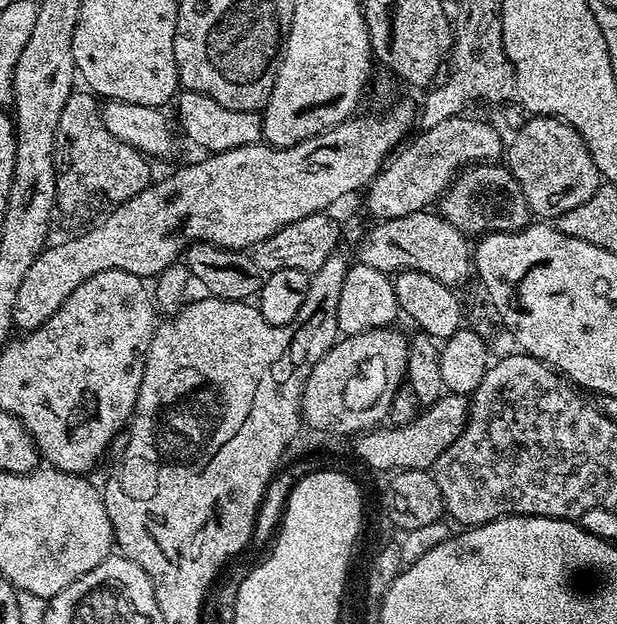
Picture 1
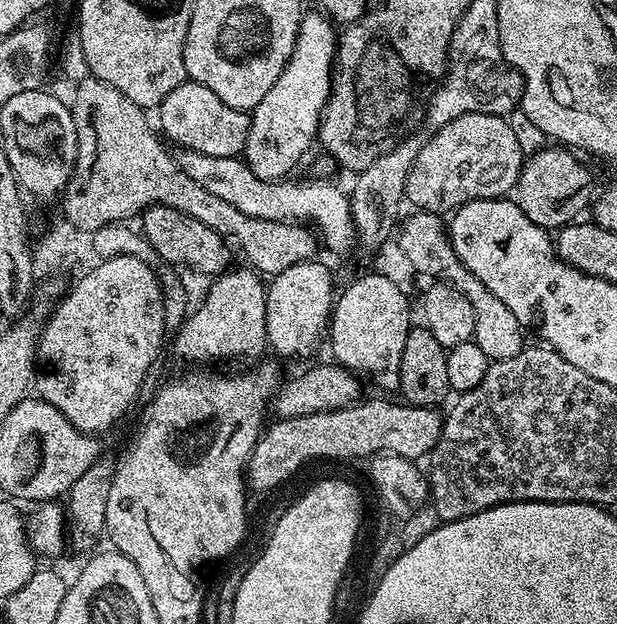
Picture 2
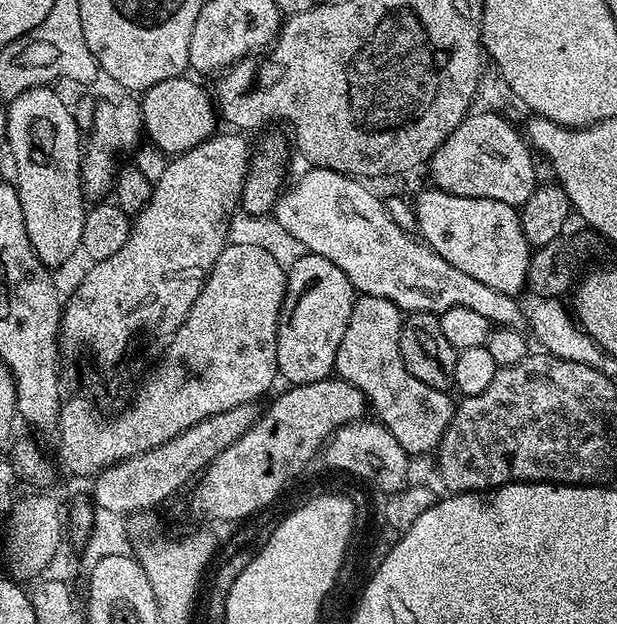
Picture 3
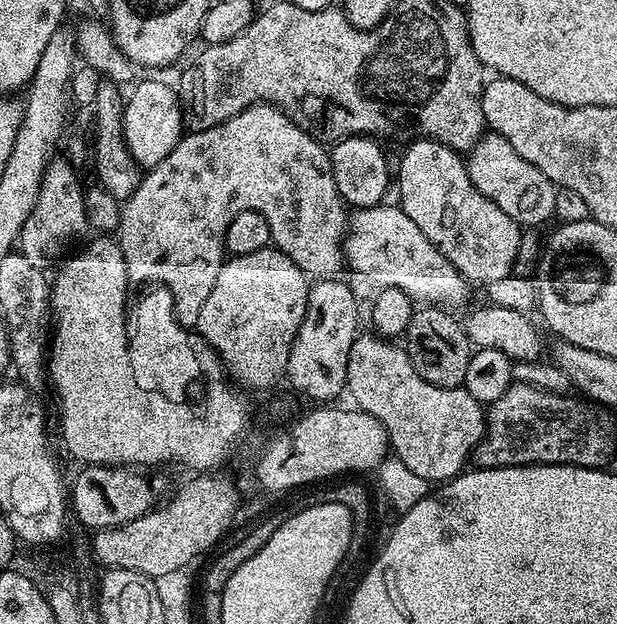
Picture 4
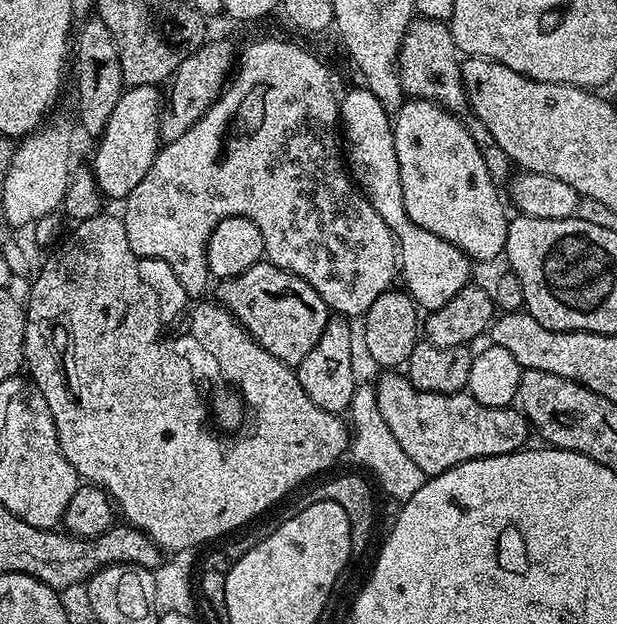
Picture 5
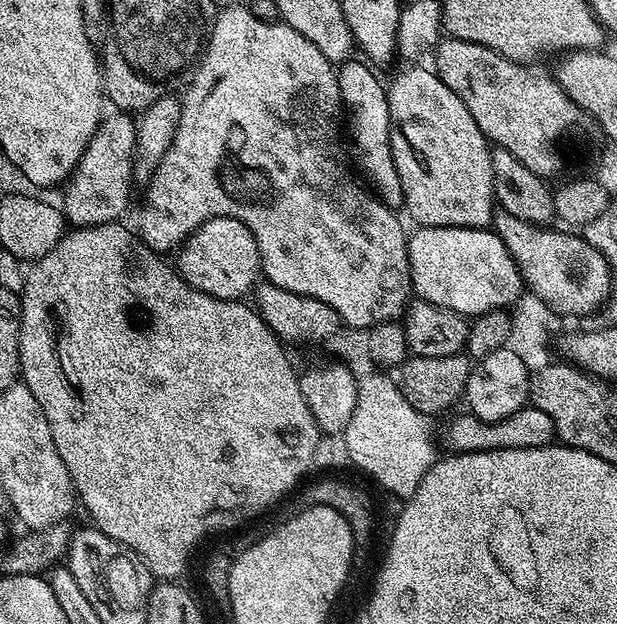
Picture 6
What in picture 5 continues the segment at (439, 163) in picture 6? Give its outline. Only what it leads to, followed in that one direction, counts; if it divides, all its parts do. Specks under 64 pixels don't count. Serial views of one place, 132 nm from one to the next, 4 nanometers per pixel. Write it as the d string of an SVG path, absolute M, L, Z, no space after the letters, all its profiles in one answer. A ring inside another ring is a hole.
M405 99L404 105L395 114L392 121L394 150L398 150L398 166L402 178L402 202L410 222L446 238L458 250L462 250L473 261L492 260L503 253L506 246L506 230L509 213L504 213L504 204L500 201L501 189L490 178L483 154L478 150L467 123L455 112L440 107L432 100Z

